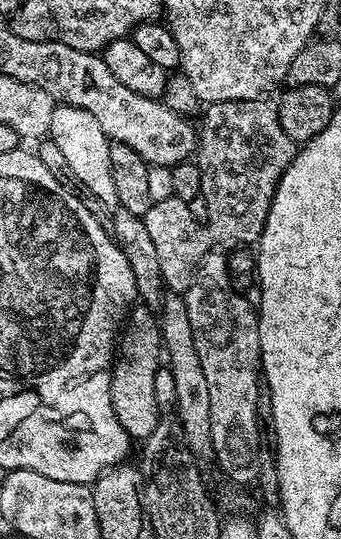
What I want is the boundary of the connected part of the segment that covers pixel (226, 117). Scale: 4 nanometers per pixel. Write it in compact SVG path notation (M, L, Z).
M265 97L223 101L204 108L195 160L201 174L199 193L207 201L205 224L195 221L188 202L178 197L153 203L143 216L155 245L155 257L159 257L161 278L170 292L184 293L188 289L199 261L211 250L205 230L217 245L253 245L260 240L275 189L299 150L298 144L283 133L277 108L269 101Z

